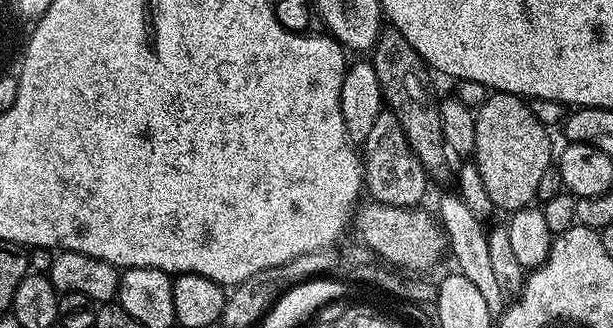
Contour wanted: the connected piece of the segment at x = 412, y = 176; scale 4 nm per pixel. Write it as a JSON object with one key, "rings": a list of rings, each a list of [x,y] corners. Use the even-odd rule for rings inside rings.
{"rings":[[[382,110],[372,125],[370,134],[362,147],[362,163],[363,187],[365,193],[370,194],[371,201],[384,206],[411,209],[417,207],[420,204],[418,202],[425,196],[426,182],[428,183],[427,172],[408,144],[395,114],[389,110]]]}

